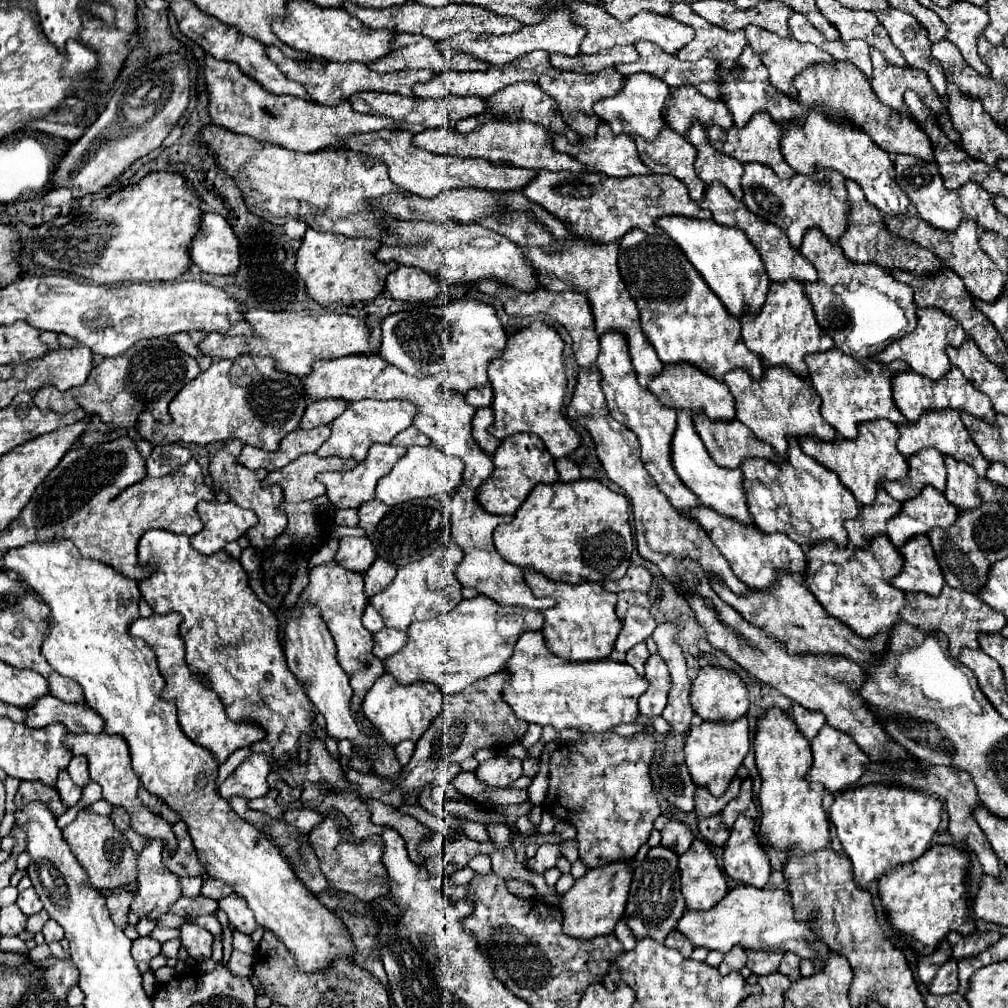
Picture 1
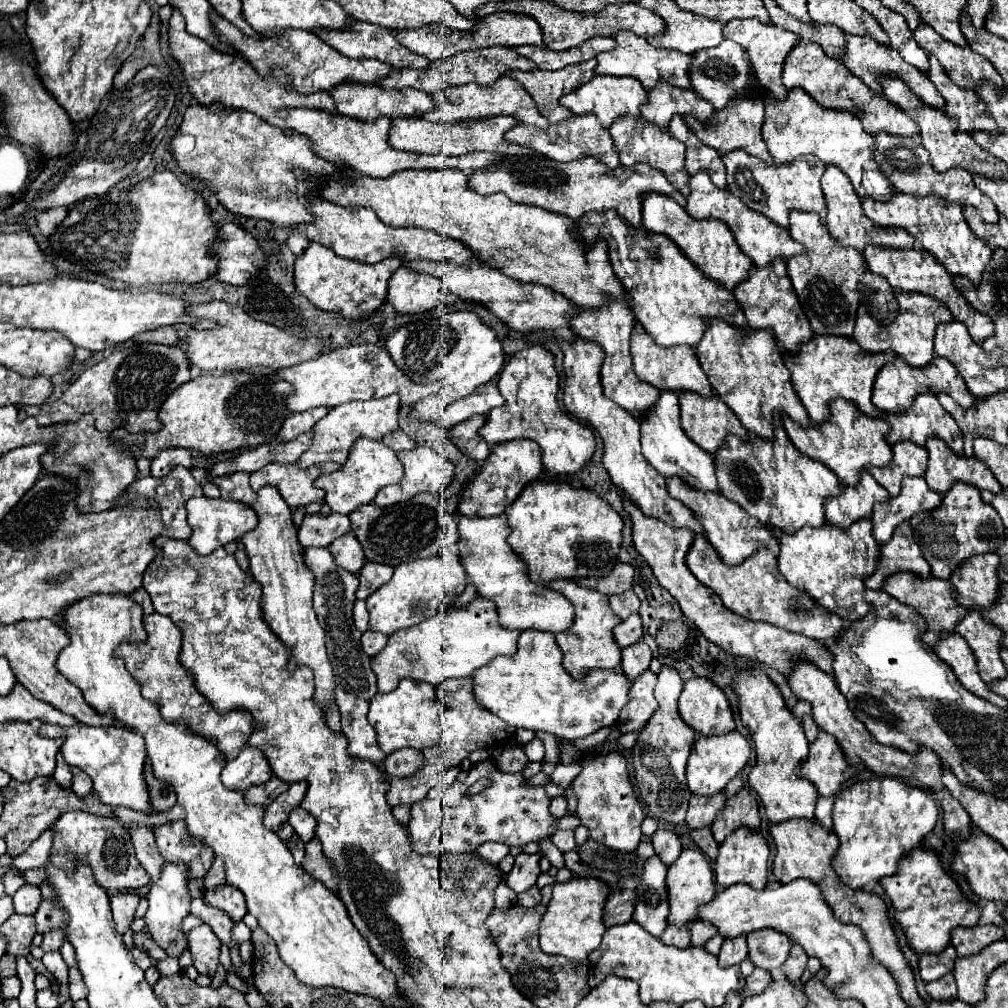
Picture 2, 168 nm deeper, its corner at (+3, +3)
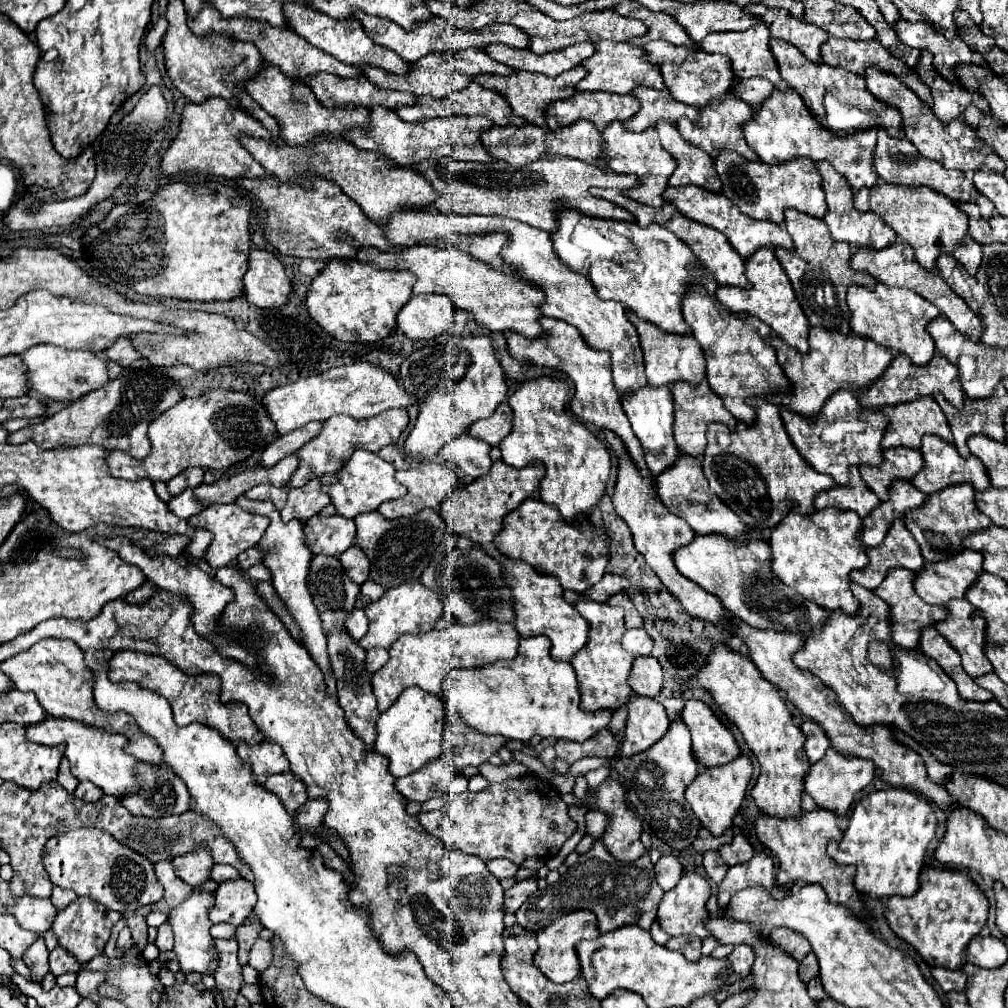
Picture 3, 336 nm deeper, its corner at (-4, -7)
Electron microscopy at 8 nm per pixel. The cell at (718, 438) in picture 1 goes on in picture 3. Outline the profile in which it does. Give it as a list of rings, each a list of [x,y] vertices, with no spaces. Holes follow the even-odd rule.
[[[703,381],[699,387],[691,387],[689,383],[675,383],[673,385],[673,407],[675,407],[675,441],[679,447],[693,457],[703,459],[703,451],[707,447],[707,429],[715,421],[723,421],[729,429],[737,429],[737,419],[723,407],[723,401],[719,395],[715,395],[707,381]]]

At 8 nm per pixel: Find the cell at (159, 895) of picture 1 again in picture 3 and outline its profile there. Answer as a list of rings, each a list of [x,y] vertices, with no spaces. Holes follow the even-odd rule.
[[[193,889],[177,907],[173,907],[167,913],[167,923],[171,923],[173,927],[173,935],[175,935],[175,955],[179,959],[181,971],[183,973],[213,973],[217,969],[217,951],[213,947],[213,937],[209,935],[209,927],[213,925],[207,917],[207,909],[213,903],[213,893],[209,891],[201,891],[201,889]]]

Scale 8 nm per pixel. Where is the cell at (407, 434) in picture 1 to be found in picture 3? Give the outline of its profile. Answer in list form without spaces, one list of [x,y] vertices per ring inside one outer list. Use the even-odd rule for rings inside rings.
[[[387,445],[379,451],[379,455],[389,461],[395,469],[409,469],[409,461],[403,457],[403,453],[397,449],[397,445]]]

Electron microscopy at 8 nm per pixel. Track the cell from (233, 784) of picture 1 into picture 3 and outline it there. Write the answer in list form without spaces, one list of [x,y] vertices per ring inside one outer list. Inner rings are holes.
[[[239,743],[237,751],[239,751],[243,765],[251,767],[253,779],[259,785],[263,785],[267,781],[267,777],[273,775],[273,773],[289,771],[289,763],[283,757],[281,747],[275,745],[275,743],[259,743],[259,745],[253,745],[253,747]]]

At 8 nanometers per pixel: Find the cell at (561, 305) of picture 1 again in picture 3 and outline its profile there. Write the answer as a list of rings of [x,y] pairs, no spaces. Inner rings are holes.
[[[415,245],[409,249],[403,249],[399,253],[383,253],[371,247],[363,247],[357,253],[357,261],[361,263],[371,263],[377,269],[391,269],[391,271],[401,271],[407,269],[415,275],[415,285],[413,293],[445,293],[451,297],[451,301],[463,309],[469,311],[475,321],[489,329],[489,331],[515,331],[521,333],[527,339],[539,339],[543,335],[543,327],[539,319],[543,313],[539,307],[543,305],[543,291],[529,287],[521,279],[513,275],[503,275],[493,271],[489,265],[471,259],[467,251],[461,251],[457,247],[431,247],[431,245]]]

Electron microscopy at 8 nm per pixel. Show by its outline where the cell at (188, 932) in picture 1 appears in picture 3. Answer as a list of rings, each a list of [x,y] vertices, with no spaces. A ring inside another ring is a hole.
[[[213,939],[213,945],[219,953],[219,967],[215,969],[215,987],[219,989],[227,1007],[235,1005],[237,993],[243,985],[241,965],[237,961],[237,941],[235,939]]]

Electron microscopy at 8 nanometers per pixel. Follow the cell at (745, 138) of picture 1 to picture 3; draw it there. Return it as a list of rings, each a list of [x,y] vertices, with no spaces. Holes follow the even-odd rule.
[[[727,93],[723,95],[721,101],[715,101],[711,103],[707,109],[701,111],[701,119],[699,119],[699,129],[695,129],[695,137],[685,137],[689,143],[705,149],[709,155],[715,155],[713,151],[719,151],[719,149],[727,149],[727,151],[735,151],[735,153],[741,153],[743,157],[751,159],[751,161],[757,161],[759,155],[755,155],[755,151],[751,151],[751,147],[747,145],[745,141],[745,135],[743,135],[743,127],[745,123],[749,123],[751,119],[755,119],[755,109],[745,103],[743,99]],[[709,117],[715,117],[709,119]]]

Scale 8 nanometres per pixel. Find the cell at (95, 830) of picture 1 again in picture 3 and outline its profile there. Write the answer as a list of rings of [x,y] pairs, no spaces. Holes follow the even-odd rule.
[[[79,827],[51,837],[43,851],[43,865],[55,885],[73,889],[77,895],[95,899],[107,909],[119,913],[137,911],[139,907],[163,897],[163,887],[157,881],[149,859],[131,851],[107,831],[95,827]]]

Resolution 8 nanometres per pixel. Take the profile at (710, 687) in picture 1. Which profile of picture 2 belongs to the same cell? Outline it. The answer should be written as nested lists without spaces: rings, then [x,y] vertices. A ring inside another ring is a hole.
[[[690,679],[684,683],[678,711],[684,723],[700,735],[724,735],[734,731],[728,699],[708,679]]]

